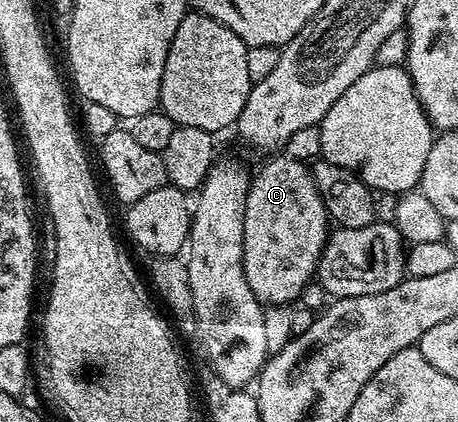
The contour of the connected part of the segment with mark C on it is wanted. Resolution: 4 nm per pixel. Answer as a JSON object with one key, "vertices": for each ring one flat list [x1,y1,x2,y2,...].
{"vertices":[[275,155,252,176,245,199,245,231,243,232,243,270,249,291,264,306,288,305,297,300,316,276,318,261,329,236,329,218,325,203,317,191,311,169,304,162,286,155]]}

